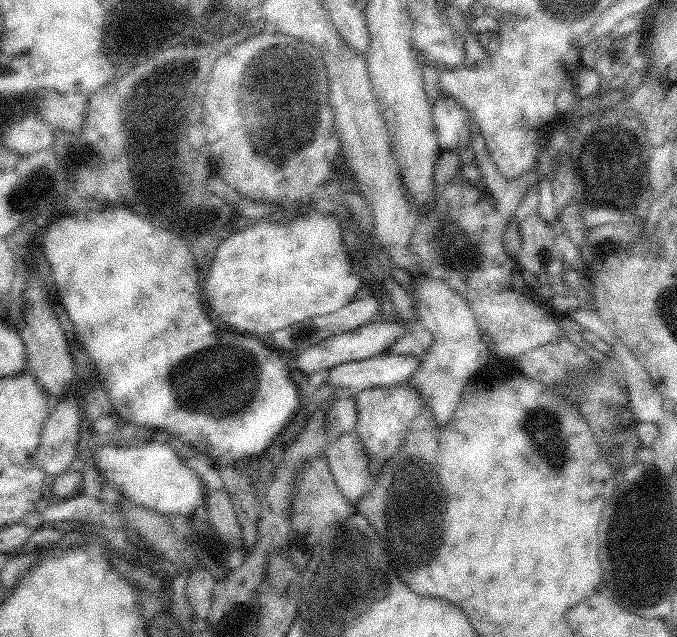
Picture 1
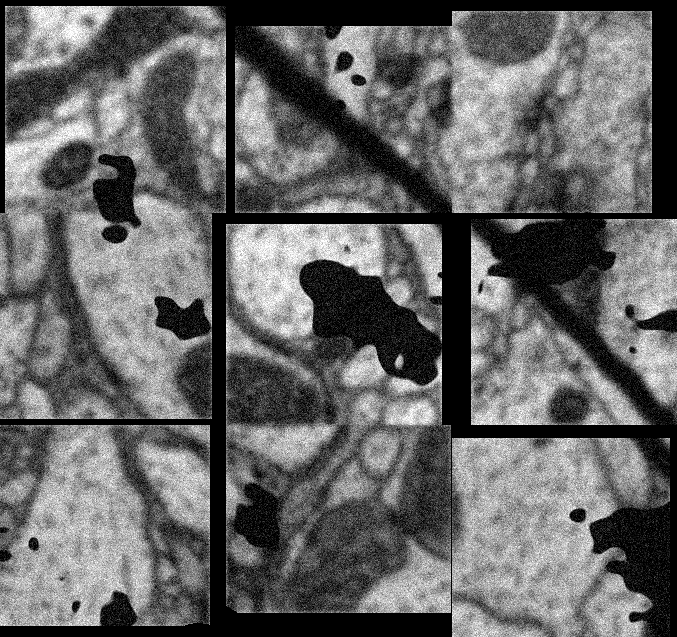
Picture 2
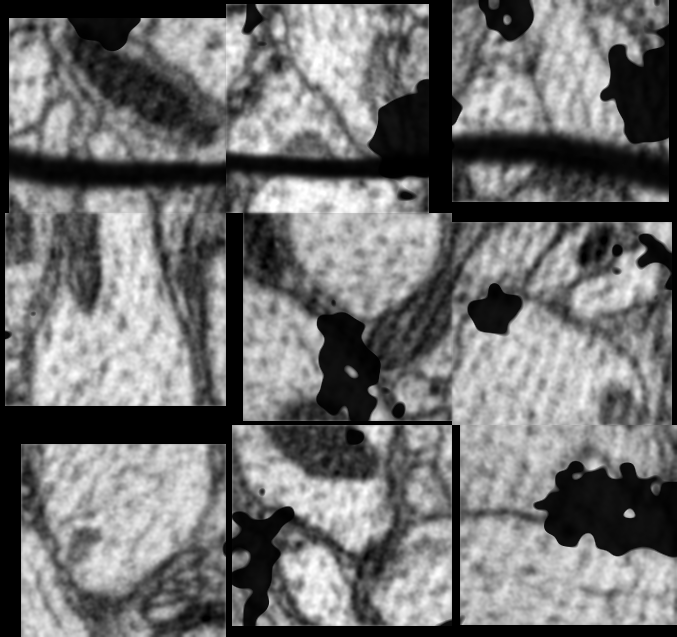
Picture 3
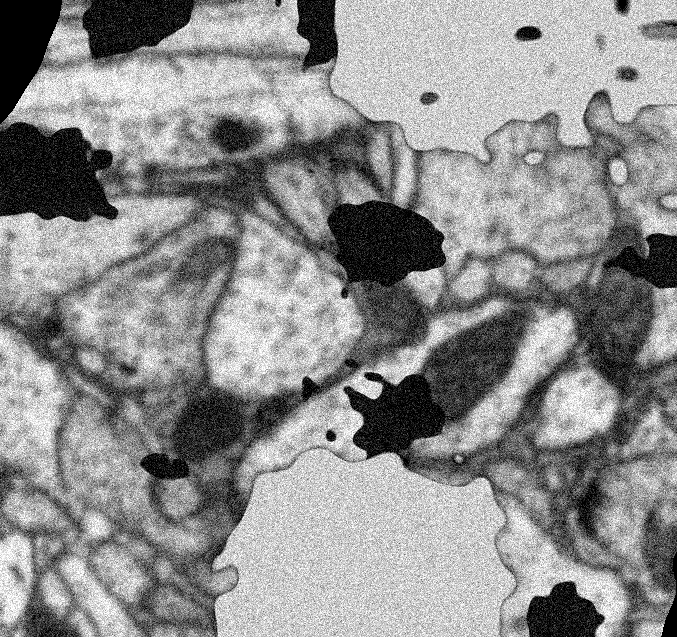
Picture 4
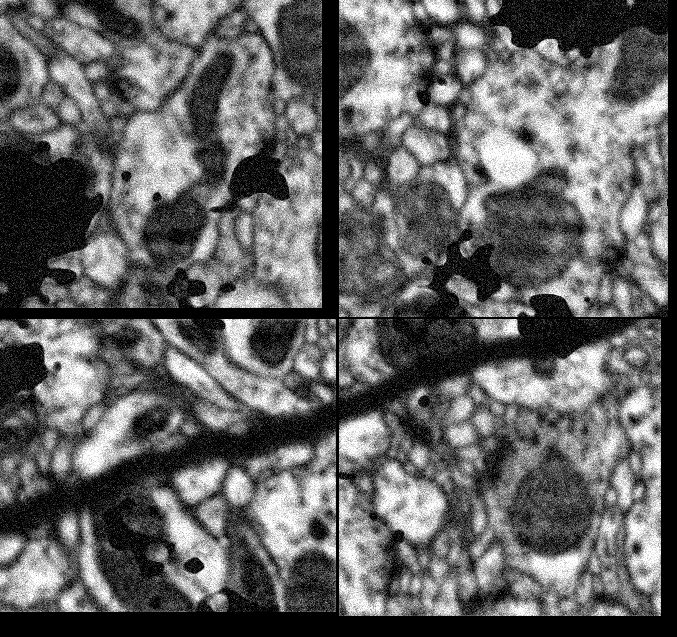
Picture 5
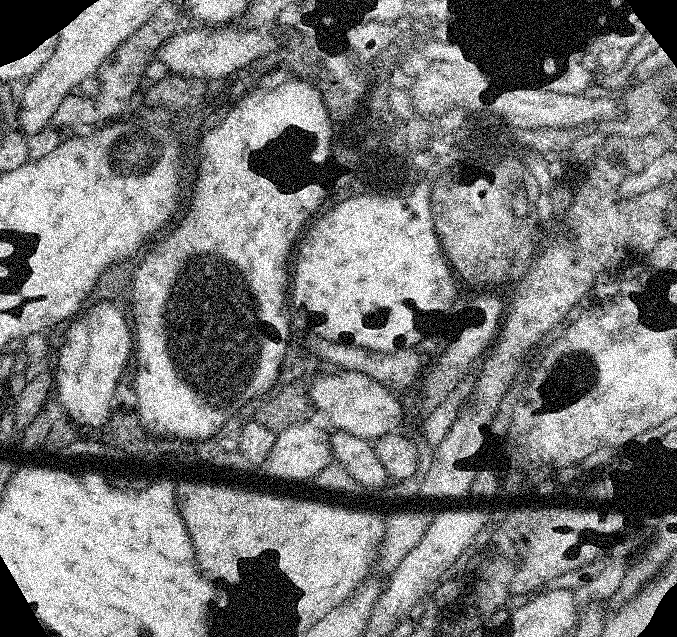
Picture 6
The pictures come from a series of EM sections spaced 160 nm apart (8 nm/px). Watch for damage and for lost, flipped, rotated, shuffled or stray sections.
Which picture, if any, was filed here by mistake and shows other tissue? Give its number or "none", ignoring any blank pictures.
5

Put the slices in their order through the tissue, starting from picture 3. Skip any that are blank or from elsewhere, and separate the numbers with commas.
3, 4, 6, 2, 1

